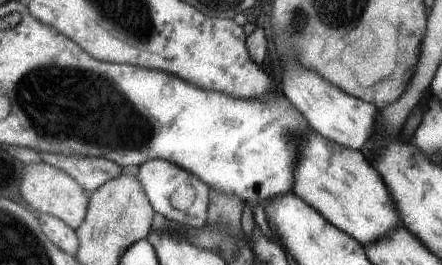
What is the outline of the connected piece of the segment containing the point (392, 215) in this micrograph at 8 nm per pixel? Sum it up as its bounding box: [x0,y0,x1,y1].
[292,127,402,247]

